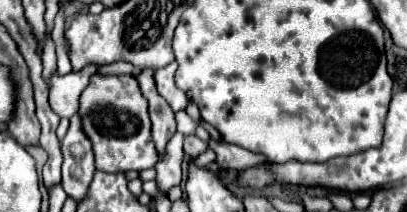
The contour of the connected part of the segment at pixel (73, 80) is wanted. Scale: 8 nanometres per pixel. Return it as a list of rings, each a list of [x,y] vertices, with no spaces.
[[[93,64],[80,72],[71,72],[67,76],[55,74],[49,88],[49,104],[61,118],[71,118],[79,108],[79,94],[89,84],[91,74],[98,70]]]

